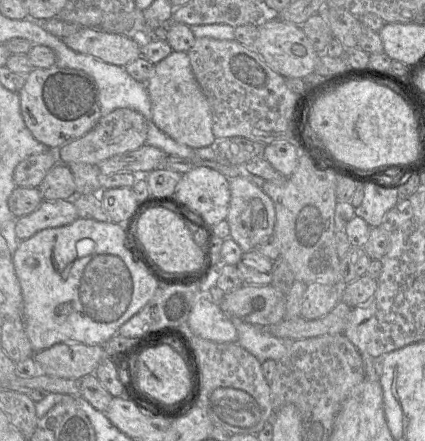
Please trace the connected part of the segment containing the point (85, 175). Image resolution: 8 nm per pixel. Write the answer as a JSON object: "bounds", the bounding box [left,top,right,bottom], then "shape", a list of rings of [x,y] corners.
{"bounds":[57,108,148,194],"shape":[[[117,108],[99,119],[93,129],[85,135],[61,146],[57,152],[58,161],[66,164],[74,177],[76,194],[99,193],[102,191],[102,174],[98,163],[112,156],[133,151],[146,144],[148,121],[138,111]]]}

